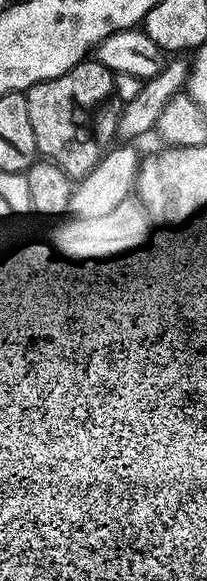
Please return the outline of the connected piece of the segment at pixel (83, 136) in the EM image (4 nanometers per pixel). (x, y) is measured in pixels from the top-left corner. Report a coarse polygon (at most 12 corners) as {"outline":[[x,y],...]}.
{"outline":[[85,60],[27,95],[39,157],[90,176],[118,138],[116,75]]}

